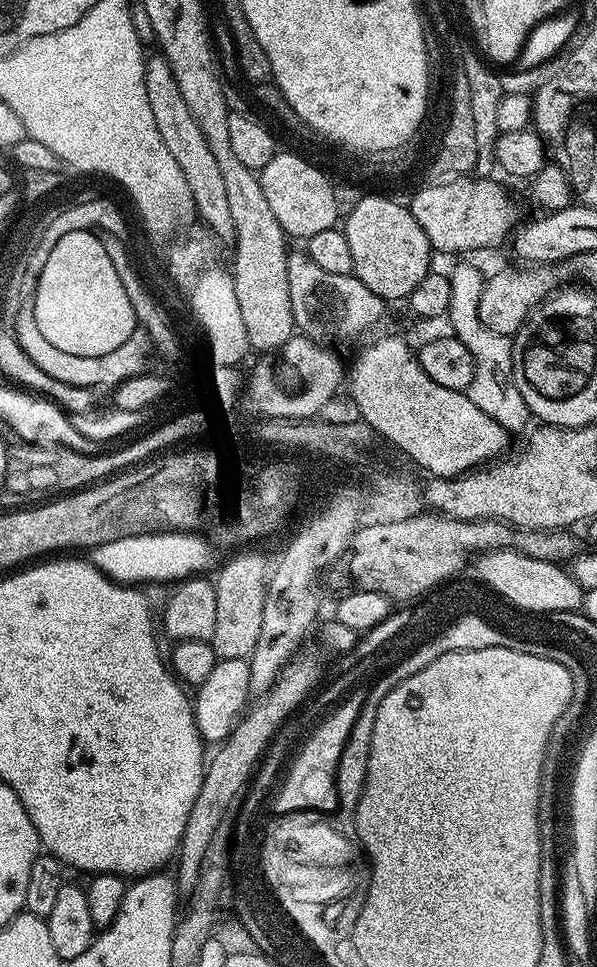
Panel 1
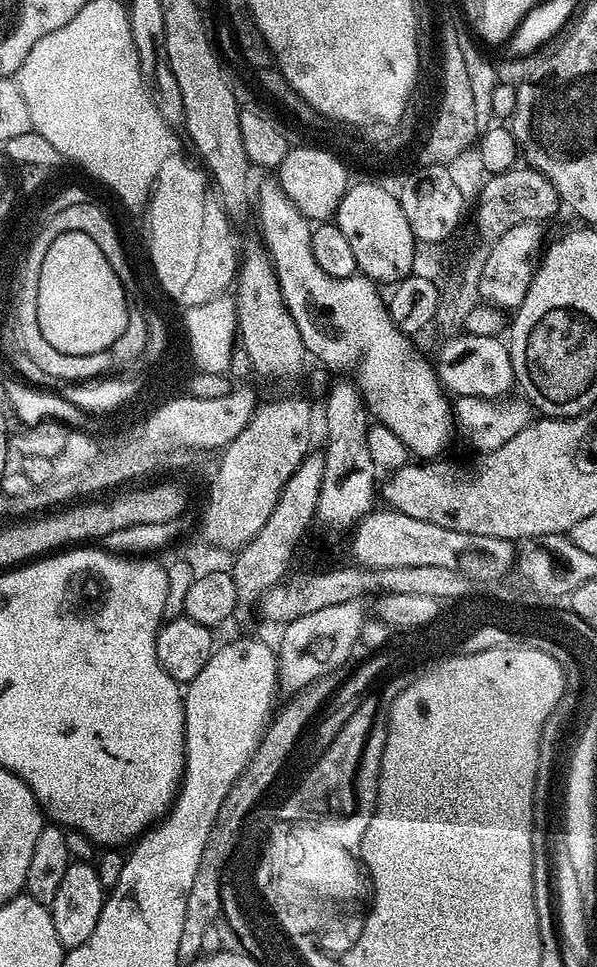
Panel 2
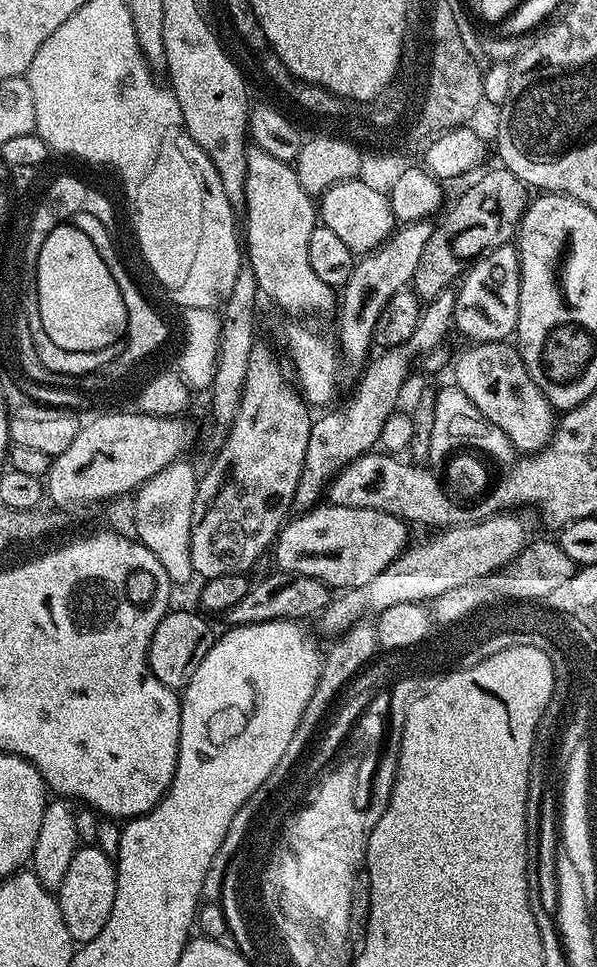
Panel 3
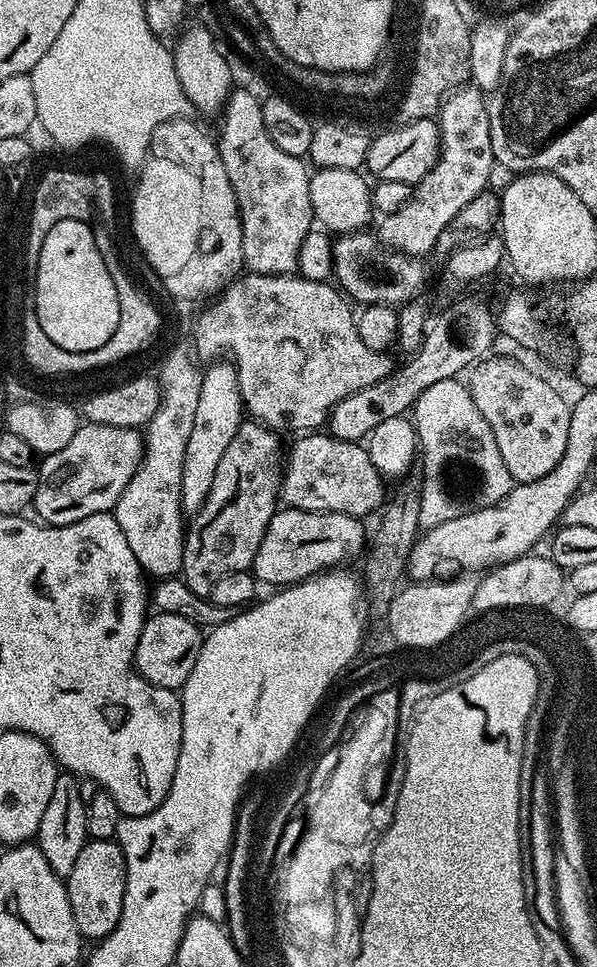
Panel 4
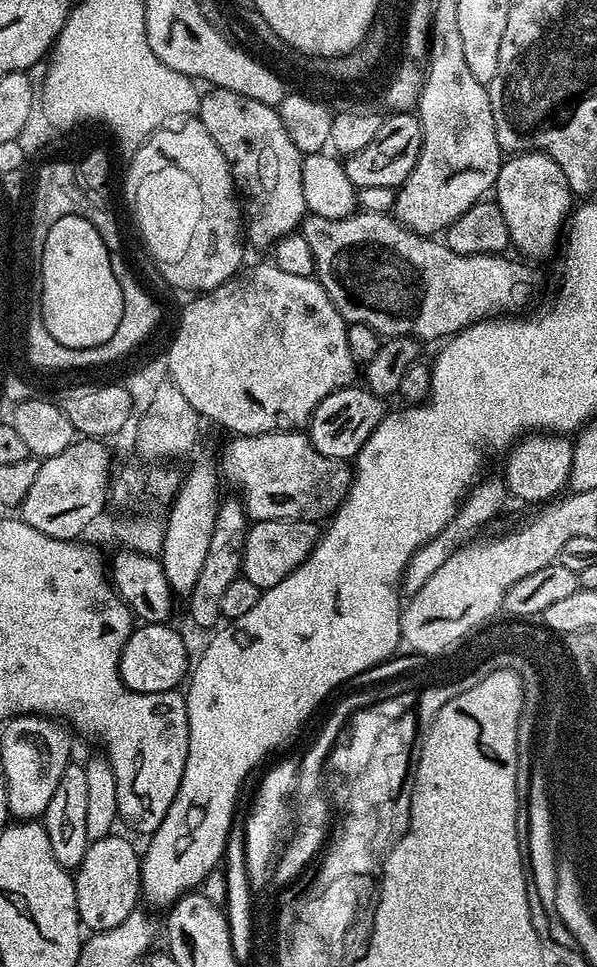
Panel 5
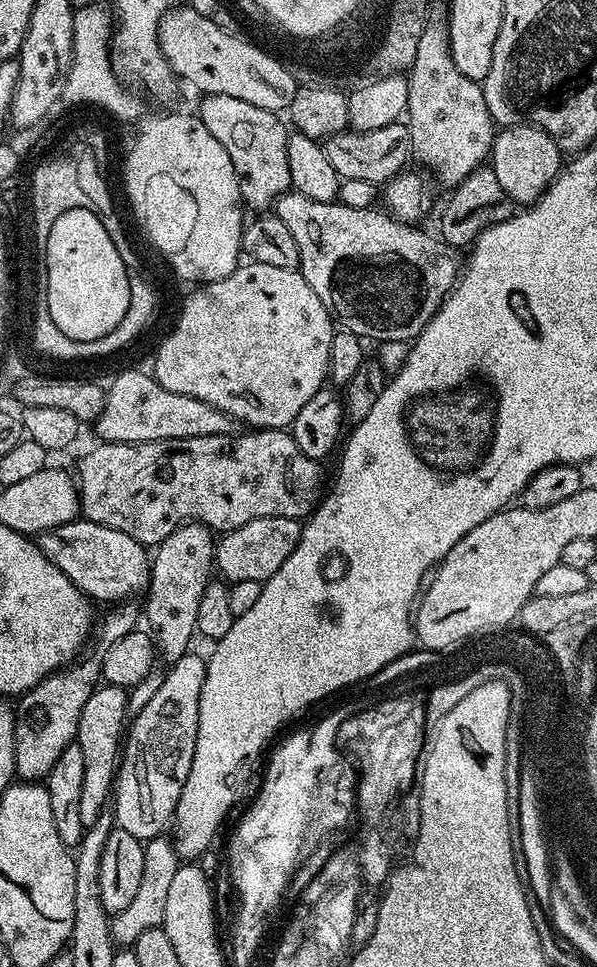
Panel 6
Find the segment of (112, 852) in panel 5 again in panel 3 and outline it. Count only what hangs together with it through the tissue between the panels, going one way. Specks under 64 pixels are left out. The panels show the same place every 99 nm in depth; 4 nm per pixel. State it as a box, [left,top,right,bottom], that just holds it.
[58,846,115,945]

